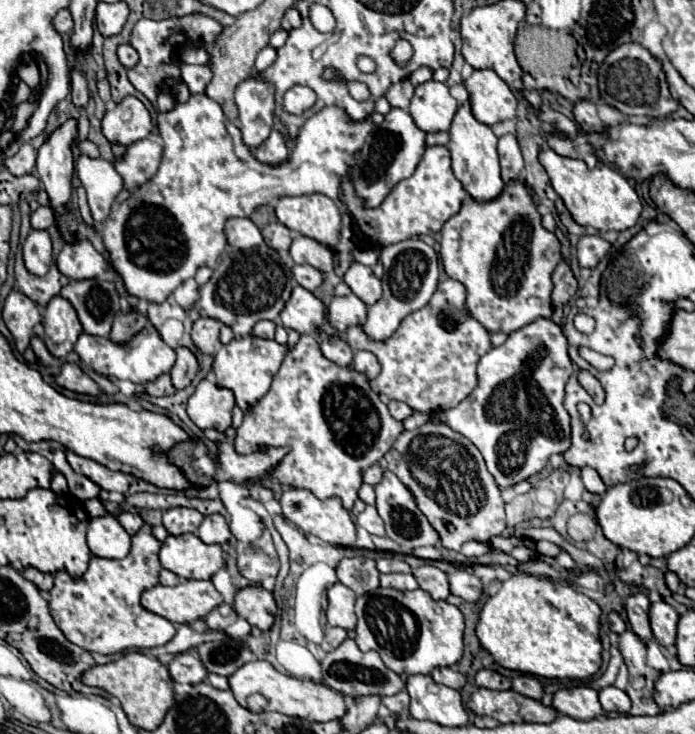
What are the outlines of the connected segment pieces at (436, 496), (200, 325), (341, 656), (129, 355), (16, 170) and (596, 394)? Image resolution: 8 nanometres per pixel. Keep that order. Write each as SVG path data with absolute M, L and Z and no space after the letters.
M427 422L417 430L403 430L385 454L385 462L387 470L411 490L419 510L439 532L447 550L459 552L467 540L489 544L493 536L501 536L507 528L501 492L487 472L481 452L449 426Z
M197 318L193 322L191 338L203 354L215 354L215 346L219 344L219 326L221 322L215 318Z
M347 638L339 648L335 648L333 652L329 652L323 660L321 660L321 668L323 668L323 684L327 684L329 688L351 696L351 698L359 698L359 696L389 696L389 694L397 694L405 688L403 680L399 678L399 674L395 674L393 670L389 670L383 660L379 658L379 654L375 654L375 650L371 652L361 652L357 648L357 642Z
M147 322L147 326L141 332L137 332L125 344L115 344L115 342L111 342L111 338L93 336L93 334L83 332L79 336L79 340L75 342L75 352L79 354L81 362L91 366L97 374L115 376L119 380L131 380L135 384L153 382L161 374L169 372L173 368L173 364L175 364L175 350L161 340L157 328L151 322Z
M23 144L15 156L5 160L5 166L13 176L25 176L33 172L35 160L37 160L37 150L31 144Z
M579 370L577 380L579 380L579 384L593 396L593 400L595 400L597 404L601 404L601 402L605 400L605 390L603 390L603 386L599 384L599 380L597 380L589 370Z

